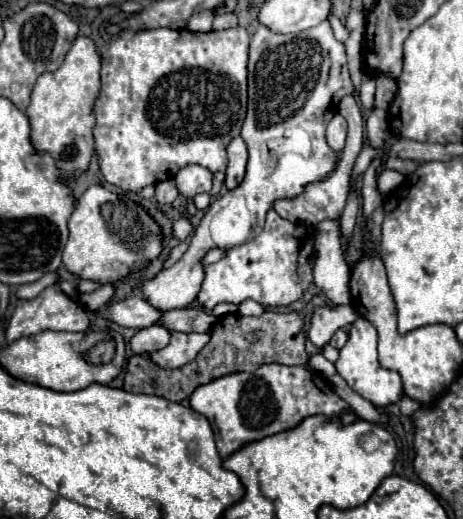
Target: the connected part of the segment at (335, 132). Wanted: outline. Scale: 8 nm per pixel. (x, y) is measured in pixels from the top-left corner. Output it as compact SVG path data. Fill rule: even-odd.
M334 114L334 118L332 118L330 124L328 124L328 130L326 130L328 146L330 146L334 152L342 152L342 150L344 150L344 144L346 144L346 134L348 134L346 120L344 120L340 114Z

